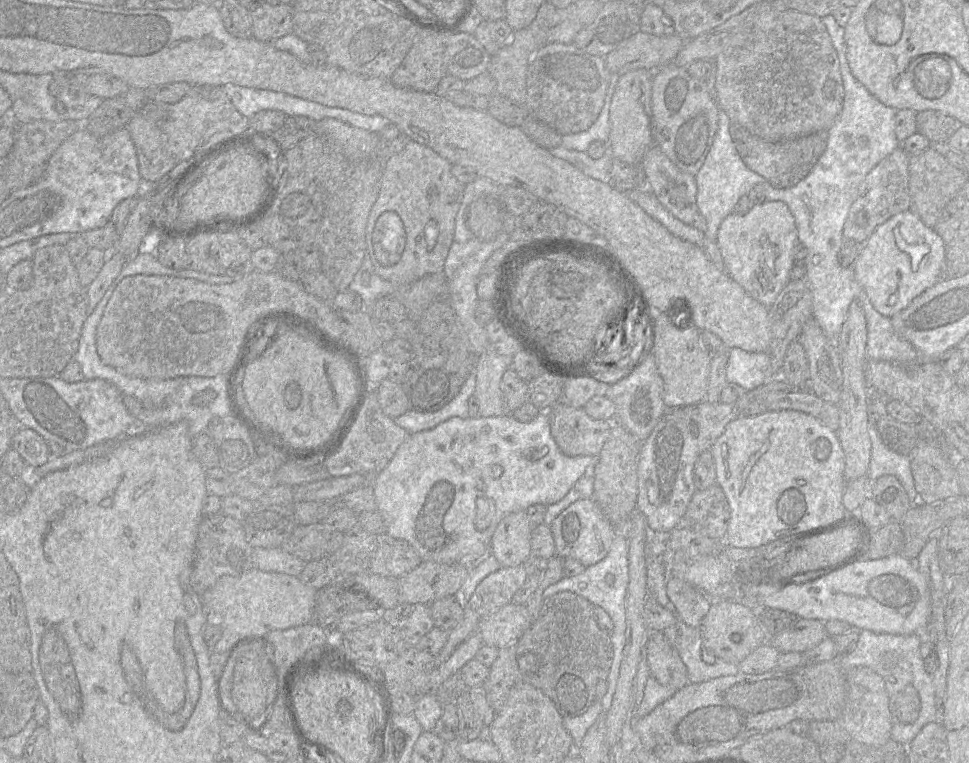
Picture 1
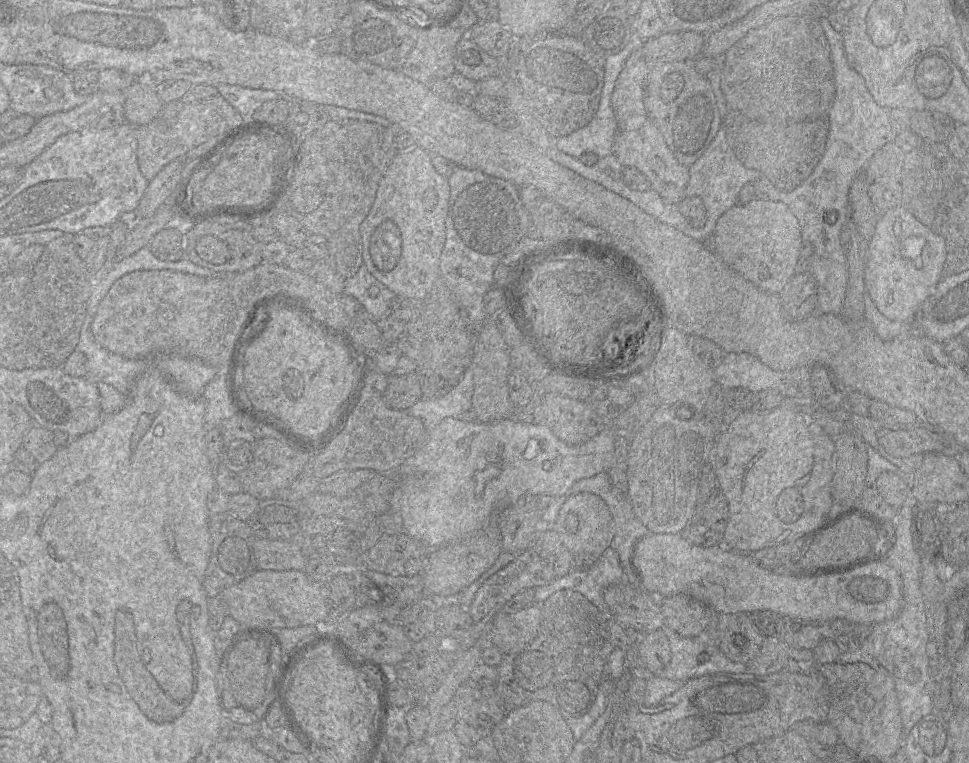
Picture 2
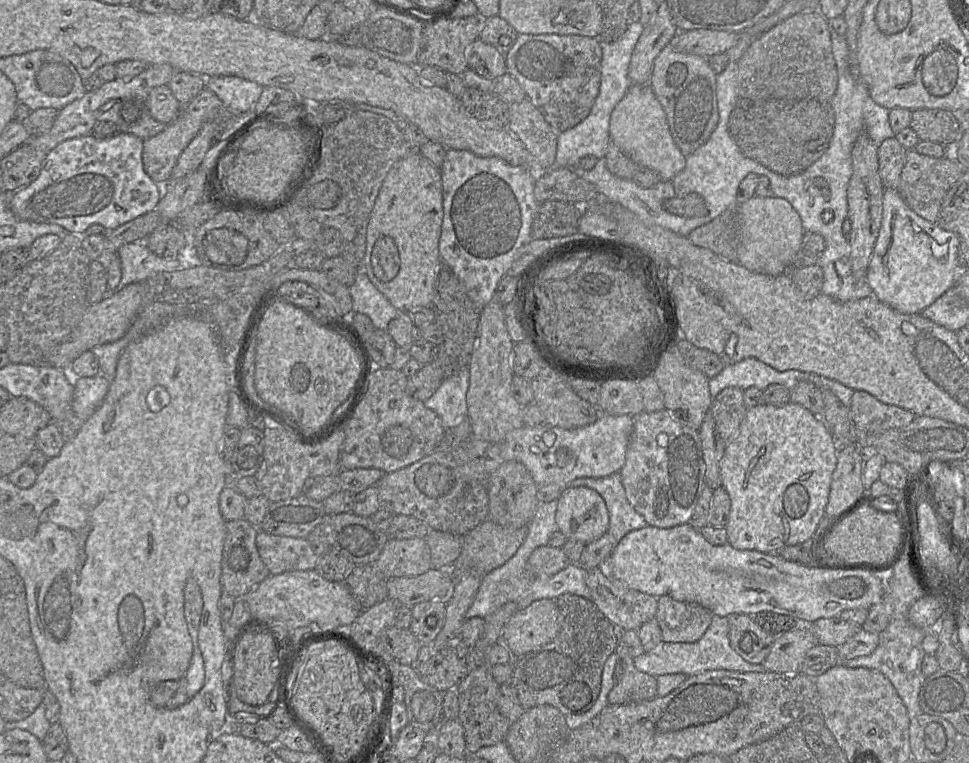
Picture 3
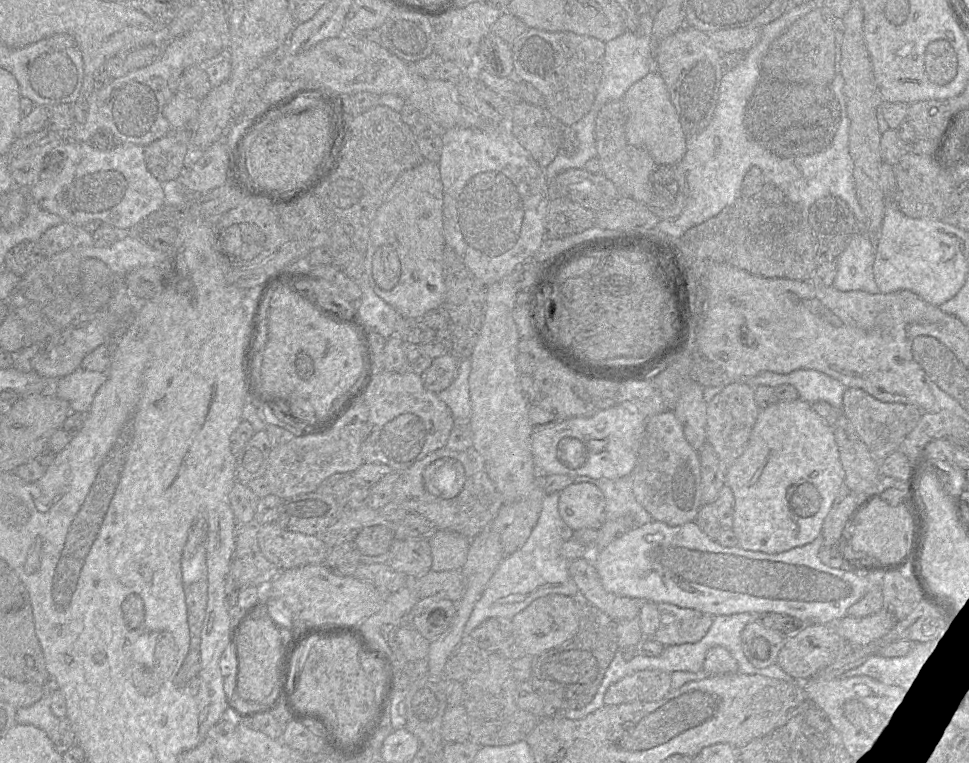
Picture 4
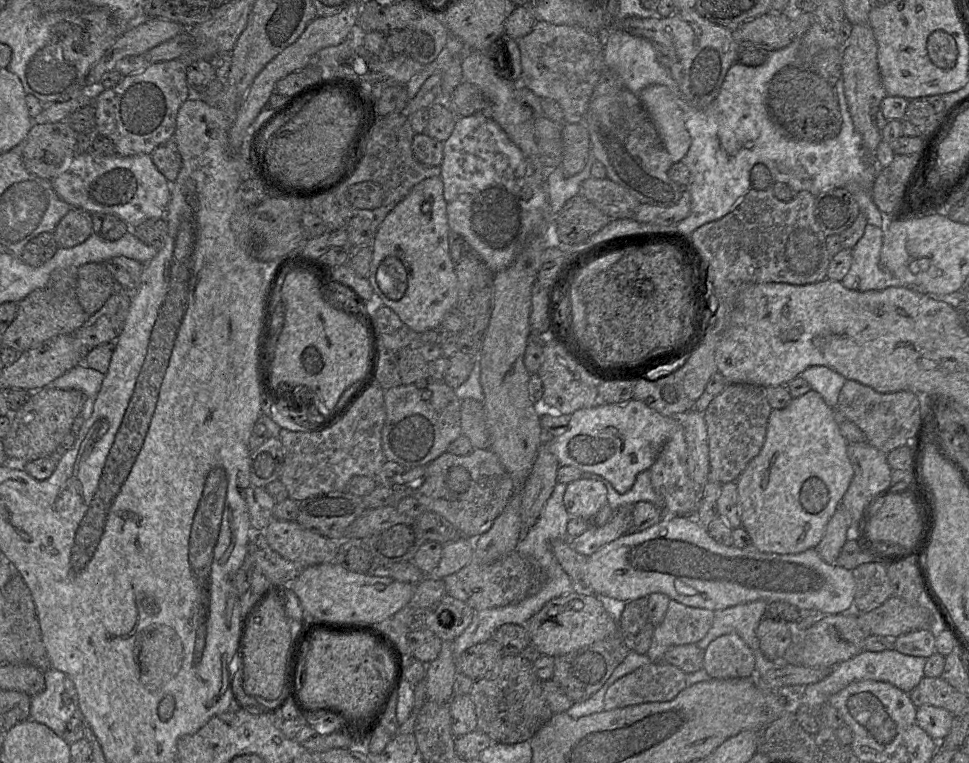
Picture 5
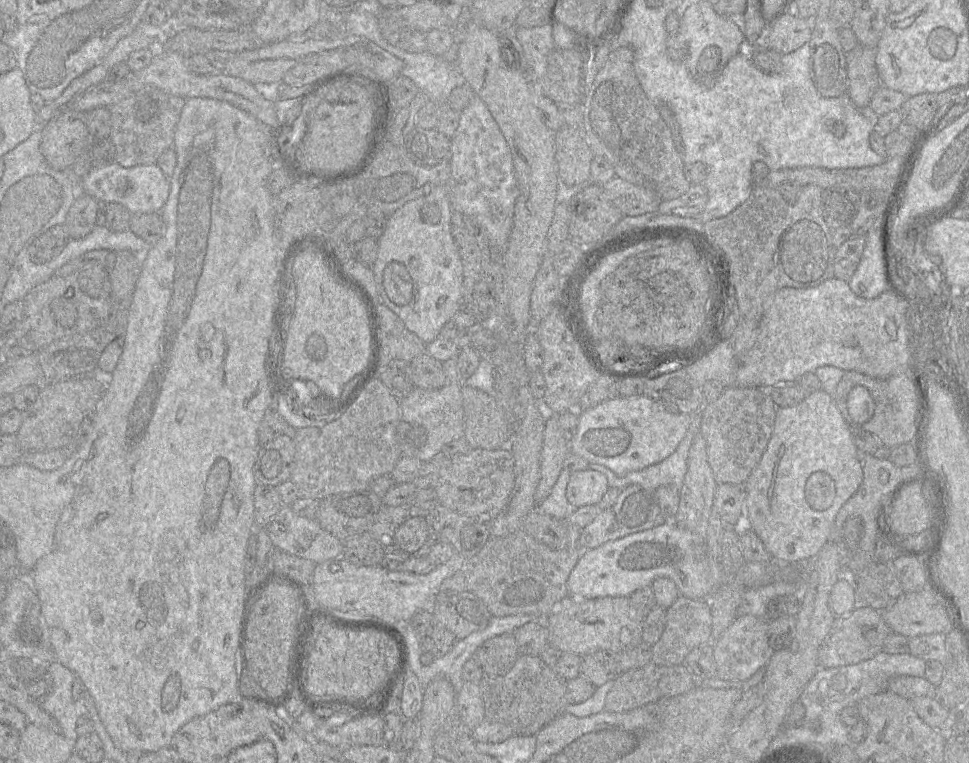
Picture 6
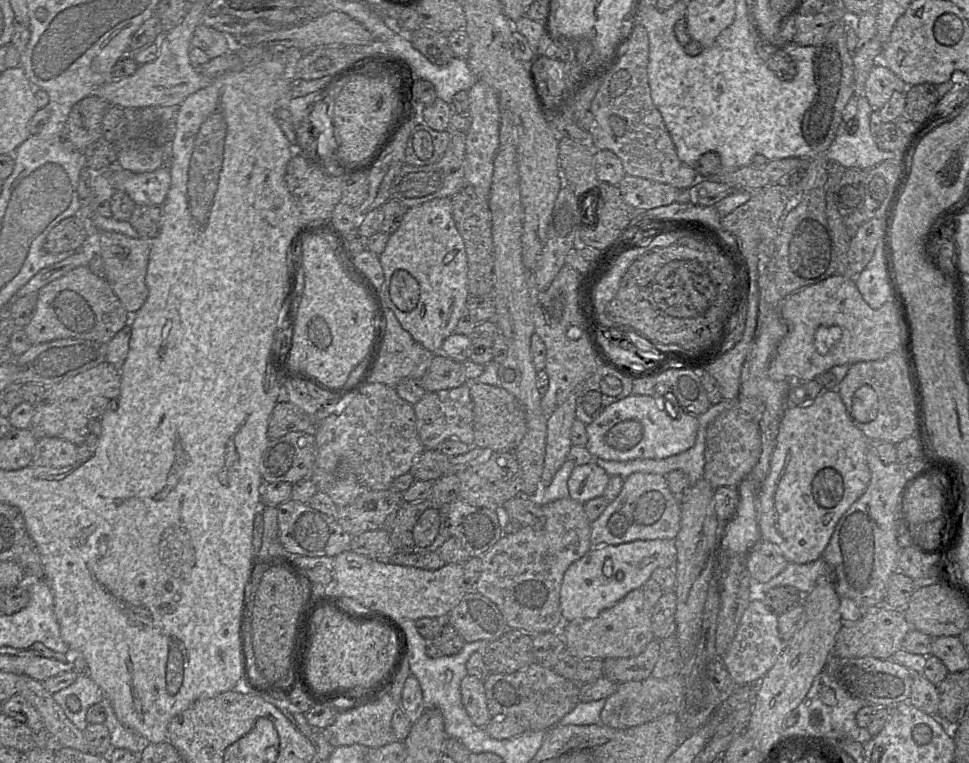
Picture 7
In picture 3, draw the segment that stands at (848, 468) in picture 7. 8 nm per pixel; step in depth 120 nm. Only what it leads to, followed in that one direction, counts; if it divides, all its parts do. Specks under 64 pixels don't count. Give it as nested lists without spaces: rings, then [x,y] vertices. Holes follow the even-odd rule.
[[[795,403],[775,406],[760,404],[749,408],[740,424],[737,436],[725,447],[724,455],[720,461],[721,486],[727,491],[730,500],[730,514],[725,526],[728,544],[738,550],[755,550],[761,553],[778,553],[785,547],[801,545],[813,537],[817,527],[825,515],[828,503],[832,474],[837,464],[838,444],[824,420],[812,414],[808,409]]]

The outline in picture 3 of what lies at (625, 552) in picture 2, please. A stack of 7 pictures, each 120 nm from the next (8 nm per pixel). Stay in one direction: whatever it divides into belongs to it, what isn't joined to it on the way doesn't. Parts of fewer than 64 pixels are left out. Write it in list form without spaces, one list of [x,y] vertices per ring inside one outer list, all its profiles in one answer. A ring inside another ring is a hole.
[[[619,472],[601,478],[576,478],[569,486],[588,487],[602,496],[609,514],[608,533],[616,543],[629,532],[648,526],[644,517],[629,503]]]

